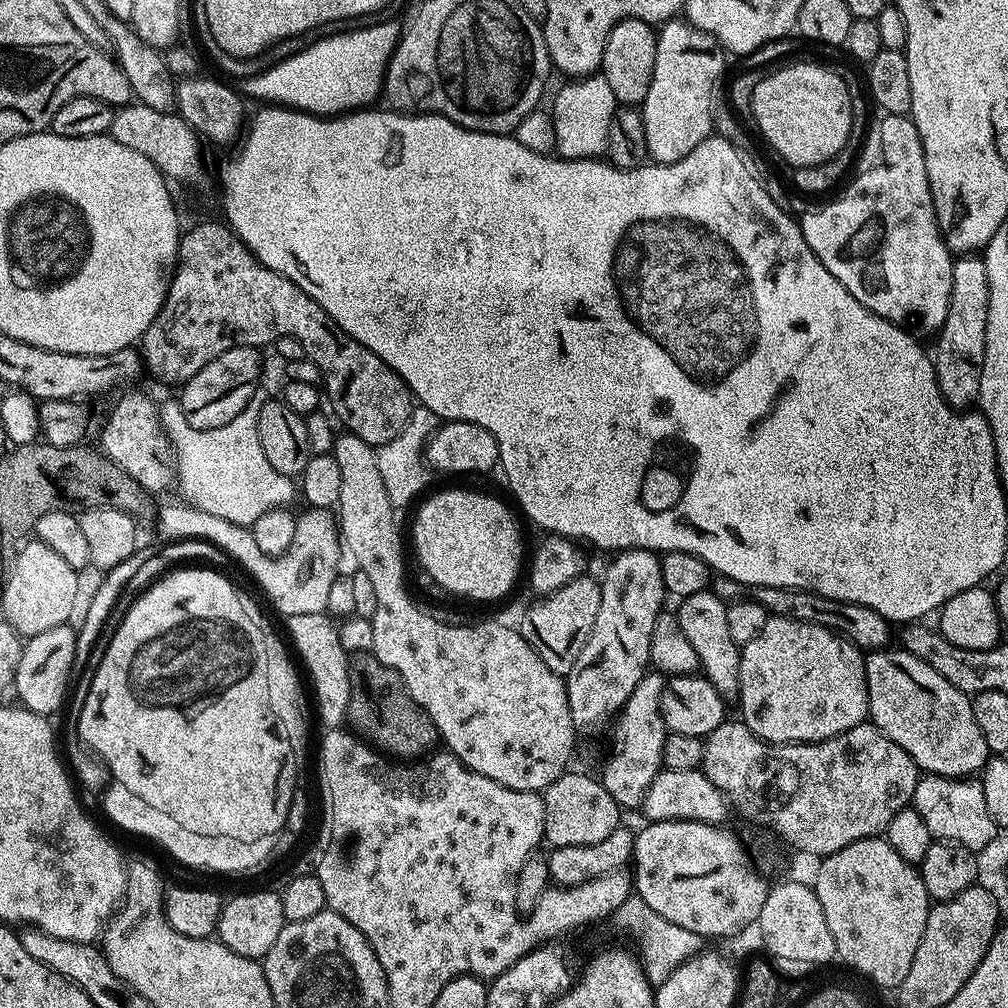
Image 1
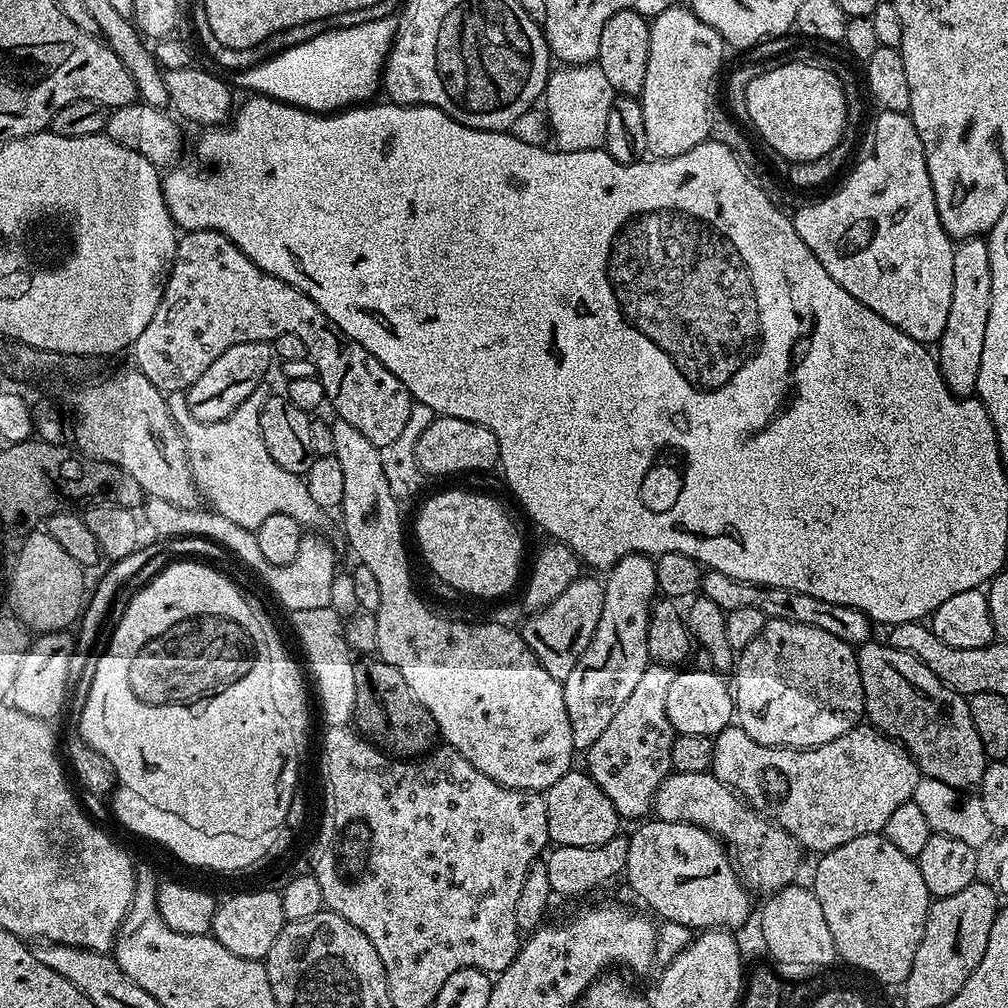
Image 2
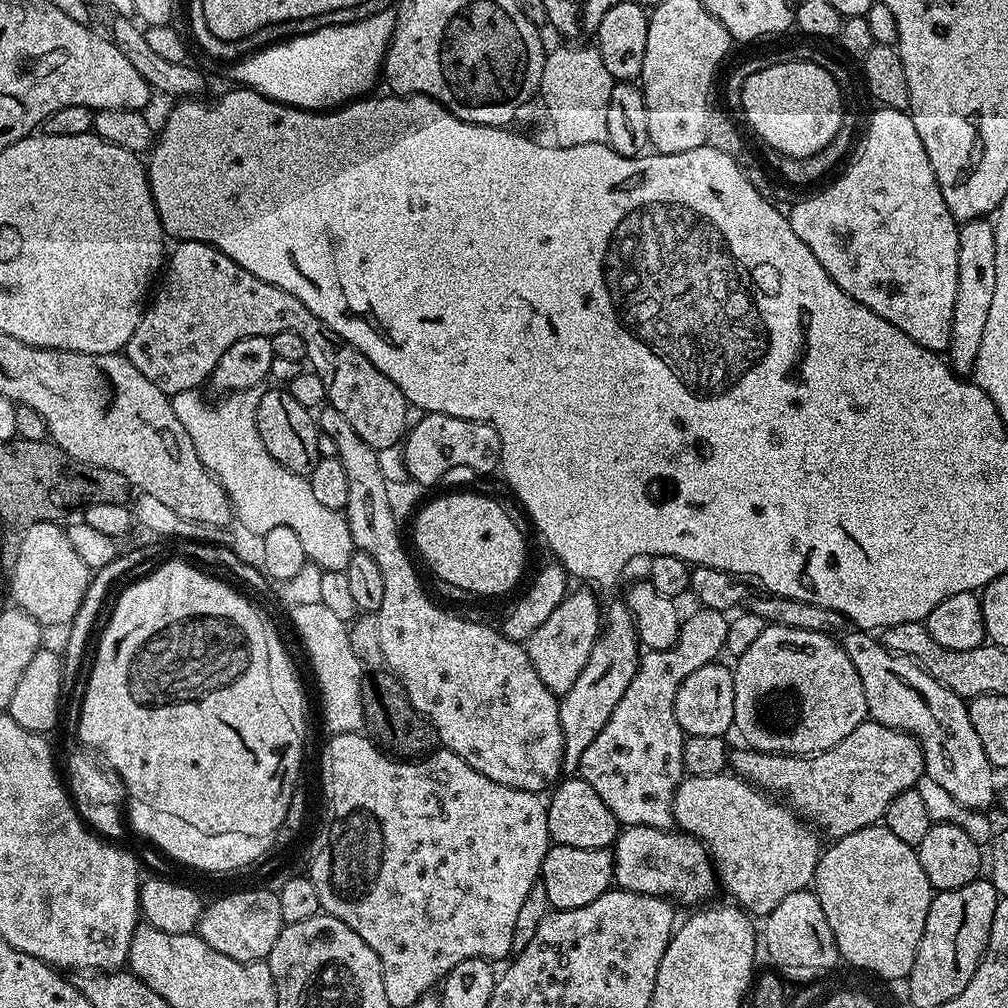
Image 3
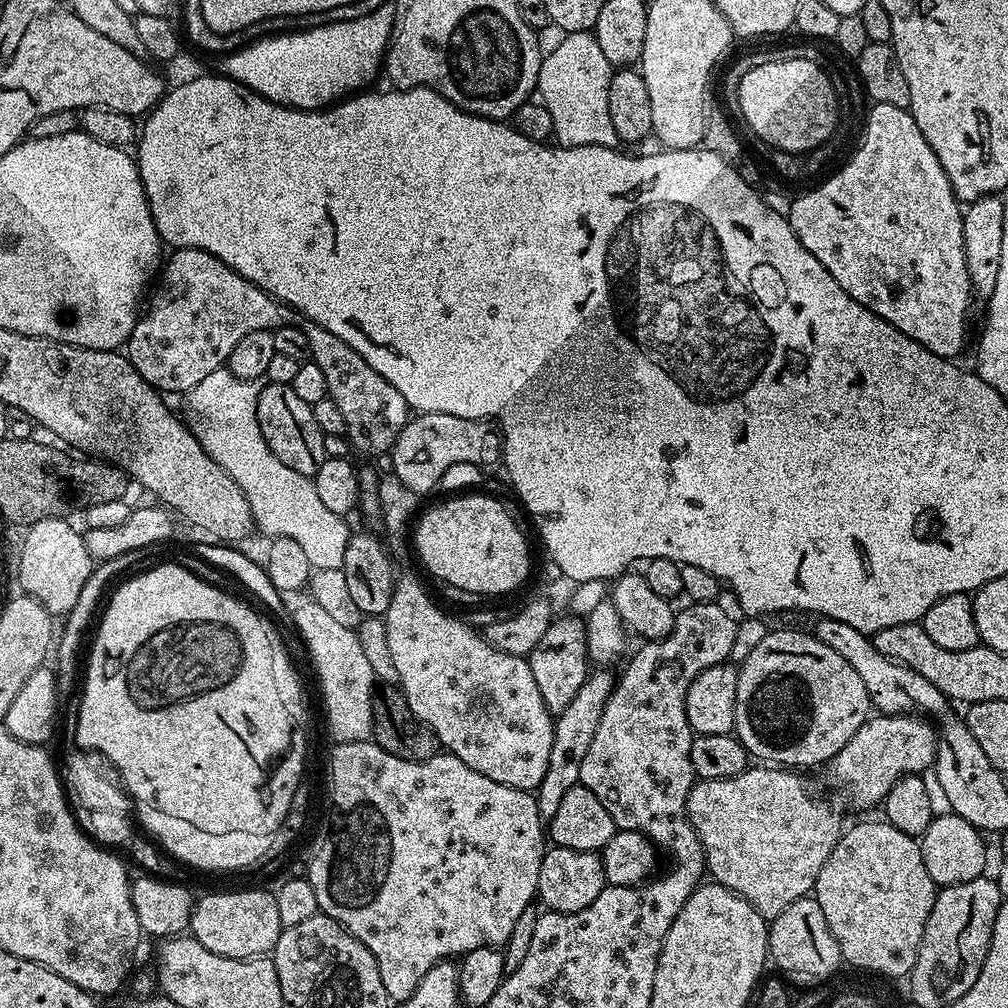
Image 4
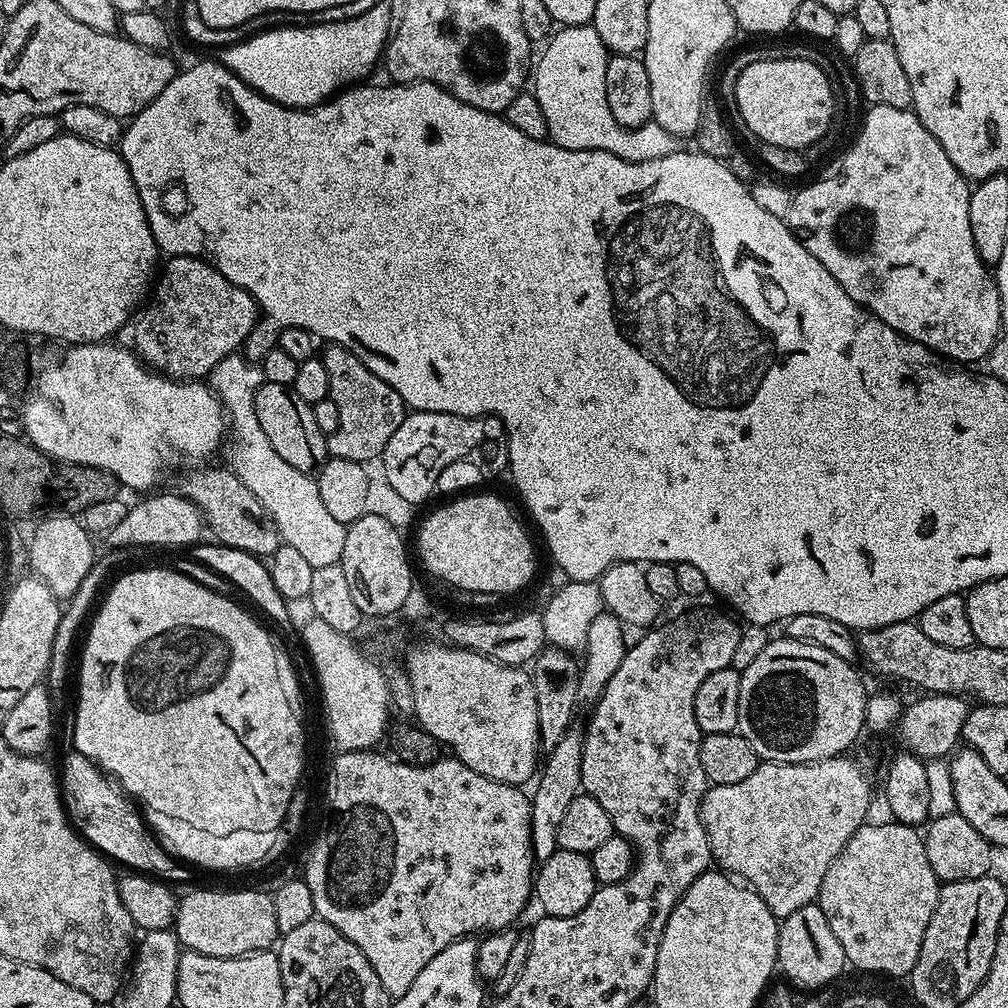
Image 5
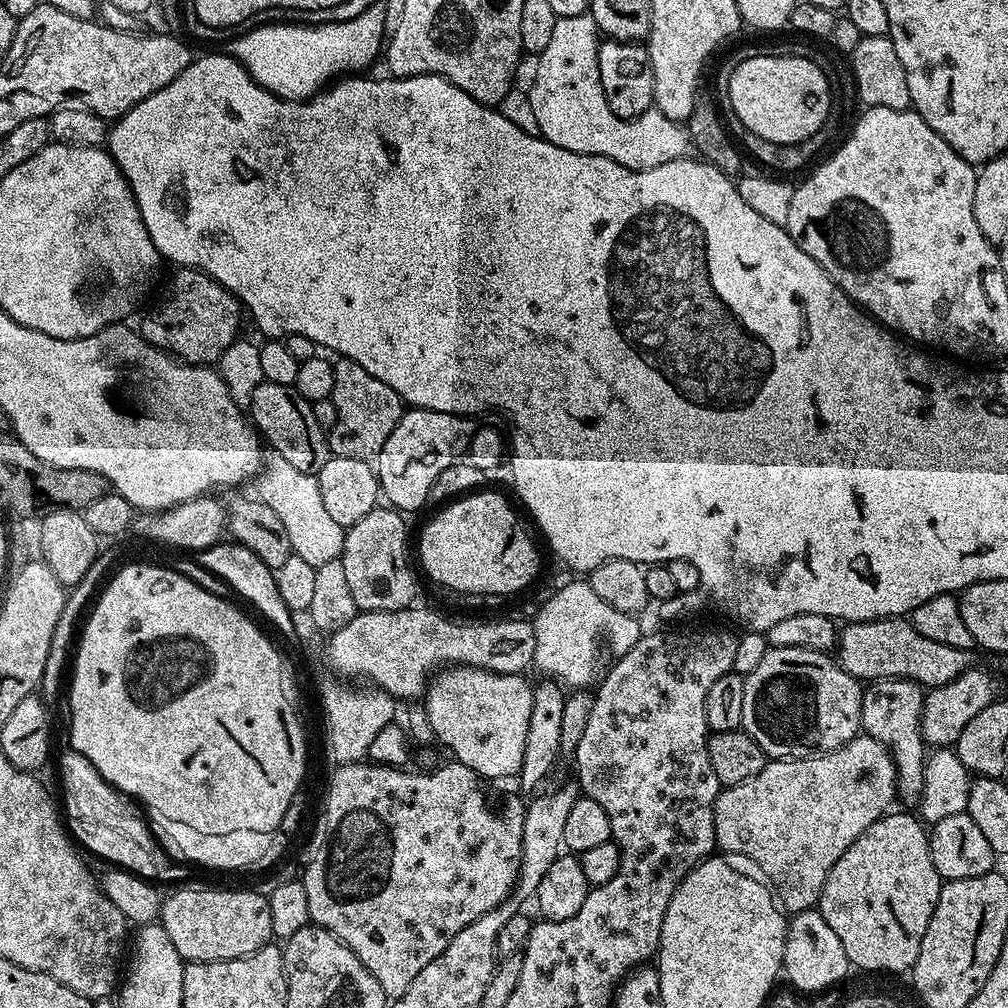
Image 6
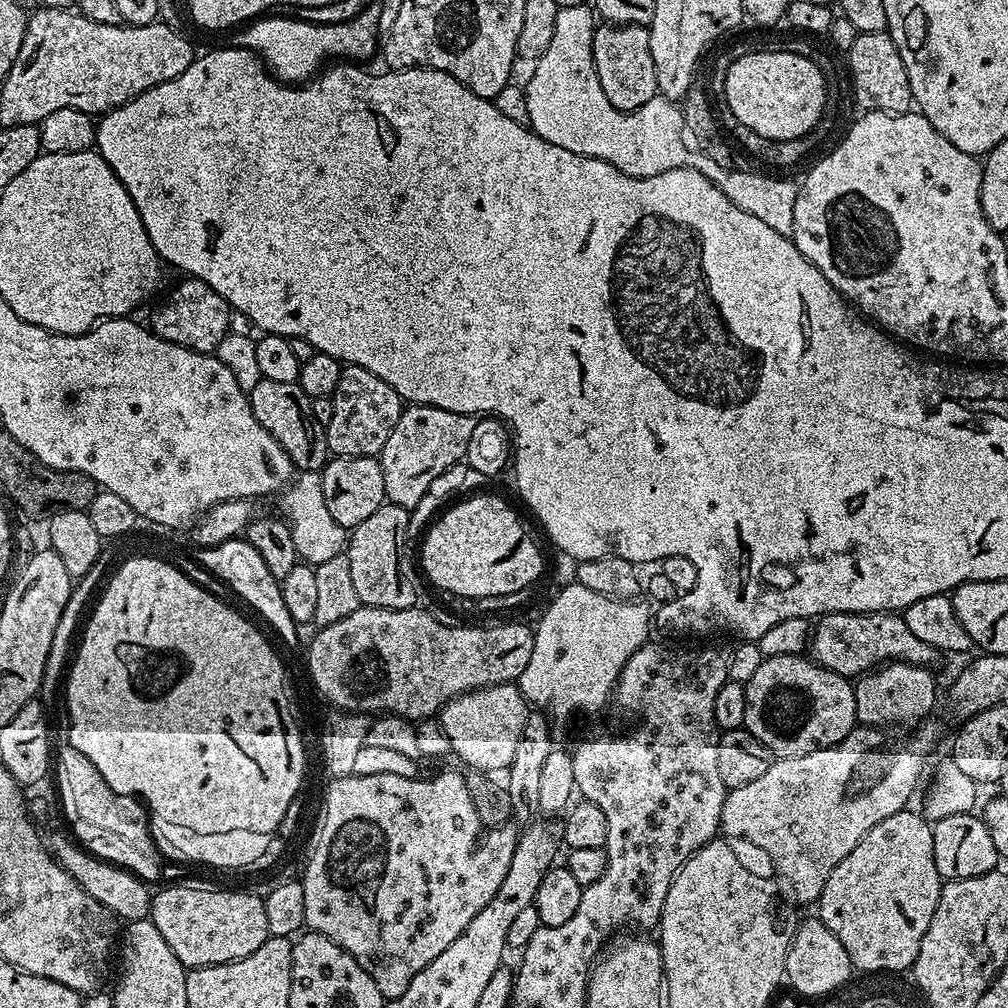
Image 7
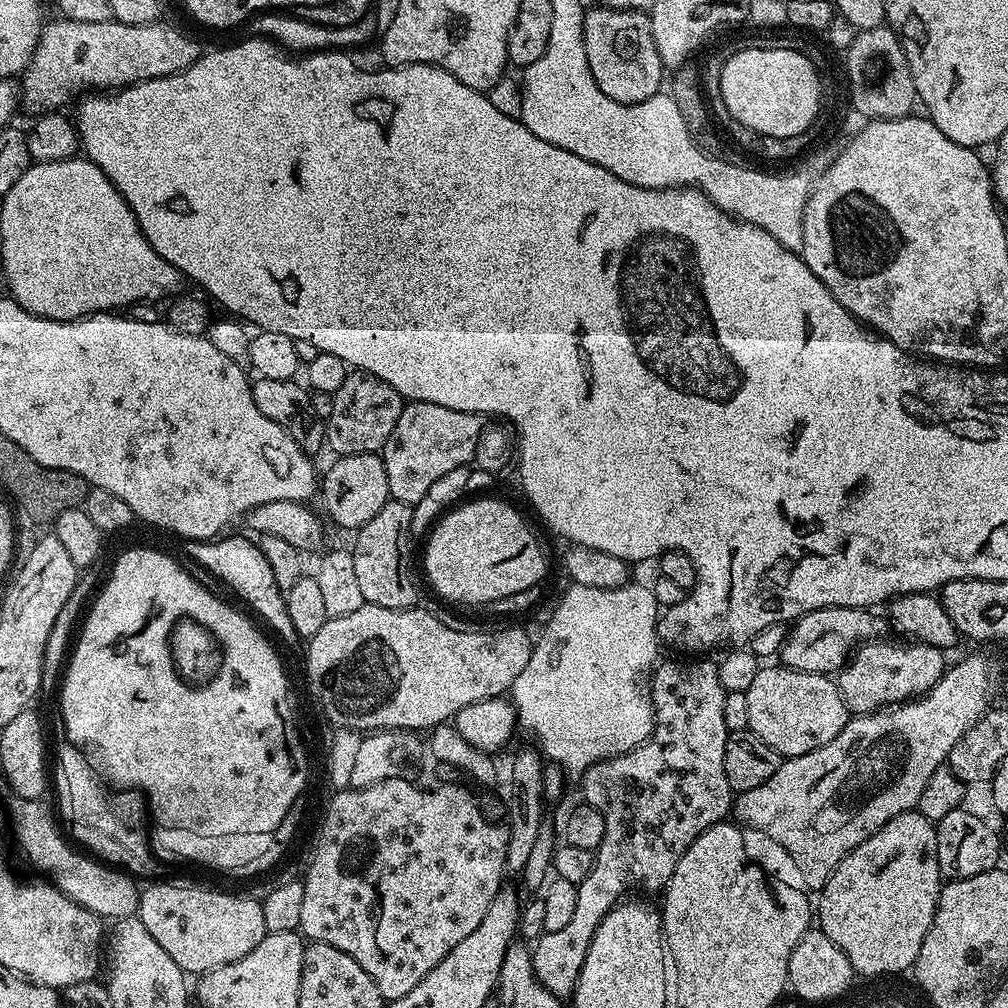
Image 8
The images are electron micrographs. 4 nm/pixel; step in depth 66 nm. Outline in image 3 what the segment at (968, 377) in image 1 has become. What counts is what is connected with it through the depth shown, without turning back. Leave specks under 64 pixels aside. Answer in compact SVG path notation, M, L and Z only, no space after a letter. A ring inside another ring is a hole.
M991 219L966 220L959 225L958 234L958 298L952 315L952 329L946 359L953 372L967 377L975 369L978 346L986 331L990 302L994 299L994 285L998 282L998 254L996 253L996 225Z

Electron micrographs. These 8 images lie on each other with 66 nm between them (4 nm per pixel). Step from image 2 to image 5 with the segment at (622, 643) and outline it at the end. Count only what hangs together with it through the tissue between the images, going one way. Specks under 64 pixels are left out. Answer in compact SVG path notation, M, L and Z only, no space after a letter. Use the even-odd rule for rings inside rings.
M579 727L569 728L566 734L558 741L558 746L547 749L545 758L542 760L542 767L538 772L540 785L536 788L536 793L532 792L530 799L532 813L530 814L530 834L532 835L532 854L537 861L543 862L550 858L558 849L558 826L562 826L562 817L566 814L566 809L570 807L570 802L581 795L582 789L582 750L584 749L584 732Z

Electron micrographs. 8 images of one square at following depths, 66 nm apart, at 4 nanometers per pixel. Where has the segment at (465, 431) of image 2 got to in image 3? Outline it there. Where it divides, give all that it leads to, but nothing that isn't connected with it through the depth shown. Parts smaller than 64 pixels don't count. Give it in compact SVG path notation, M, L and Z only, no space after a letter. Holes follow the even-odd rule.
M437 412L425 414L420 422L407 429L402 441L402 449L407 479L423 486L439 485L446 470L453 469L454 466L470 466L480 474L492 471L495 473L500 466L500 436L496 428L484 424L481 420L454 418L450 414L438 414Z

